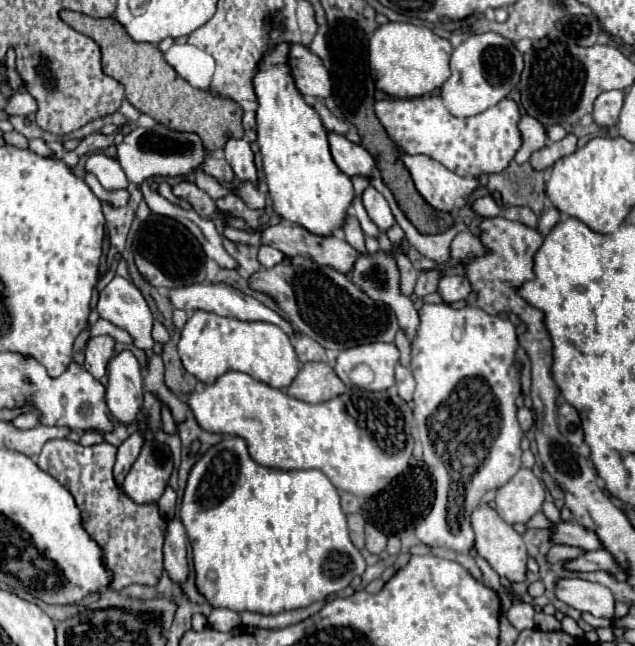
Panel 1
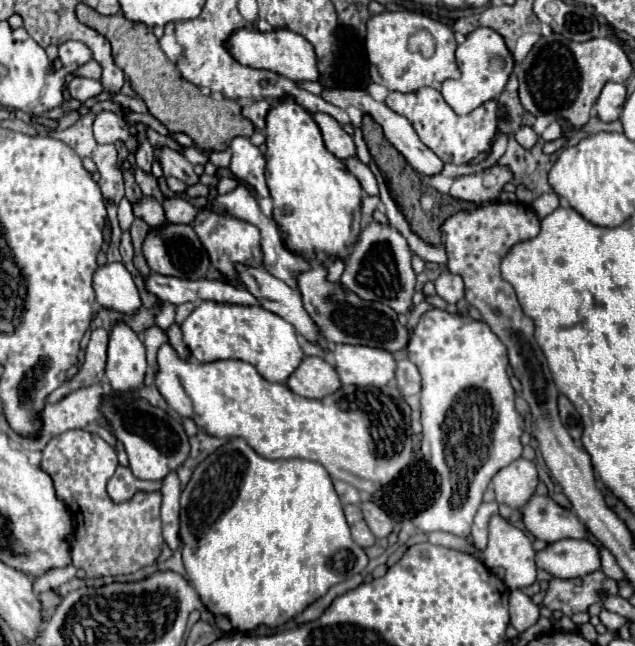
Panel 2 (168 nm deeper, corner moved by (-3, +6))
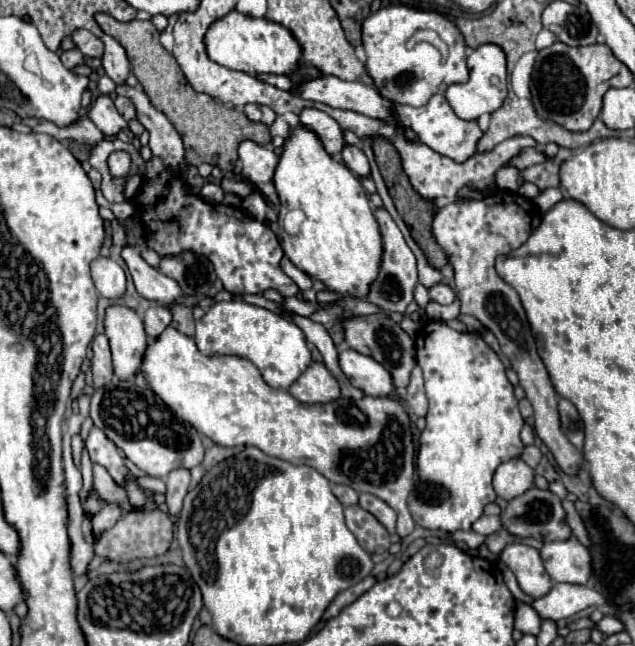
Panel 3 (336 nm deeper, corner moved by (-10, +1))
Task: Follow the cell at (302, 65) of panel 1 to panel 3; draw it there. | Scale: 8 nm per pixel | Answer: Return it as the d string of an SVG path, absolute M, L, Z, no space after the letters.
M237 9L229 11L227 15L215 19L209 25L205 33L205 45L207 45L207 55L211 61L227 69L243 71L249 75L255 75L255 73L289 75L291 71L297 69L297 63L301 59L301 47L289 29L269 19L243 15Z

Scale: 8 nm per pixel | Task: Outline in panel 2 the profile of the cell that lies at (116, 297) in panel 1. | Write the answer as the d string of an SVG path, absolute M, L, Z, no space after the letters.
M120 262L98 268L94 274L92 286L96 292L96 300L106 310L116 310L122 314L136 314L142 308L138 288L130 272Z

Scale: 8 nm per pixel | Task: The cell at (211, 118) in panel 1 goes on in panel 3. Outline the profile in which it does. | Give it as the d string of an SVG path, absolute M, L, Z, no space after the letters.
M97 13L95 15L97 23L101 29L115 37L127 51L127 57L131 61L131 69L139 83L143 85L147 97L151 99L153 107L159 109L175 127L175 131L181 135L183 145L185 145L185 163L187 165L217 165L223 171L233 169L237 161L237 147L241 141L251 139L259 145L269 145L271 135L269 127L263 123L253 123L245 117L243 111L239 109L229 109L227 105L217 103L213 97L205 93L197 93L191 89L187 79L183 77L183 71L179 69L175 57L163 49L159 43L159 31L151 21L129 21L129 23L119 23L107 13Z

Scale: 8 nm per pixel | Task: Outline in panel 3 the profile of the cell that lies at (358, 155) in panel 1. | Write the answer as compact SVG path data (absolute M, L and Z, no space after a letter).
M303 109L299 113L299 123L319 137L319 141L323 143L323 147L329 155L335 155L343 149L343 145L345 145L343 131L337 125L337 121L333 117L329 117L327 113L323 113L319 109Z

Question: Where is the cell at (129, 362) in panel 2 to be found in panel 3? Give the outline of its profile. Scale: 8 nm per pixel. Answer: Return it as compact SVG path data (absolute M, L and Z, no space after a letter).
M111 305L105 311L105 335L111 345L115 375L123 381L135 377L147 349L143 319L125 305Z

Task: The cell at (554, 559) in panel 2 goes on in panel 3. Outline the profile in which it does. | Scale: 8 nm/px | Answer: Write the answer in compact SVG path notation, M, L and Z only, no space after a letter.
M577 539L543 543L541 559L555 583L585 585L591 577L591 553Z

